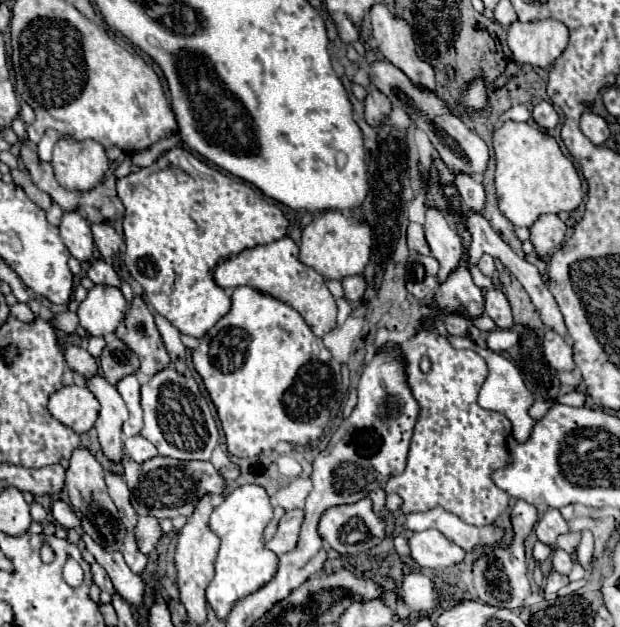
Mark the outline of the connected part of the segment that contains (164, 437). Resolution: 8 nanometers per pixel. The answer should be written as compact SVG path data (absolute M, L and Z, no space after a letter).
M174 368L154 374L142 386L142 408L144 428L140 434L156 446L160 456L178 460L210 460L212 450L218 446L218 430L208 402L192 376L182 376Z

